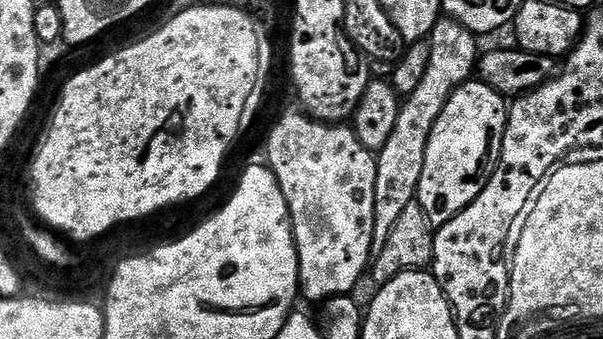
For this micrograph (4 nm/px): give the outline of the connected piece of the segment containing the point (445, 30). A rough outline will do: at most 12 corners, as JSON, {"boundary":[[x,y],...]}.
{"boundary":[[440,17],[429,66],[377,152],[372,256],[416,202],[429,133],[476,74],[475,32]]}

